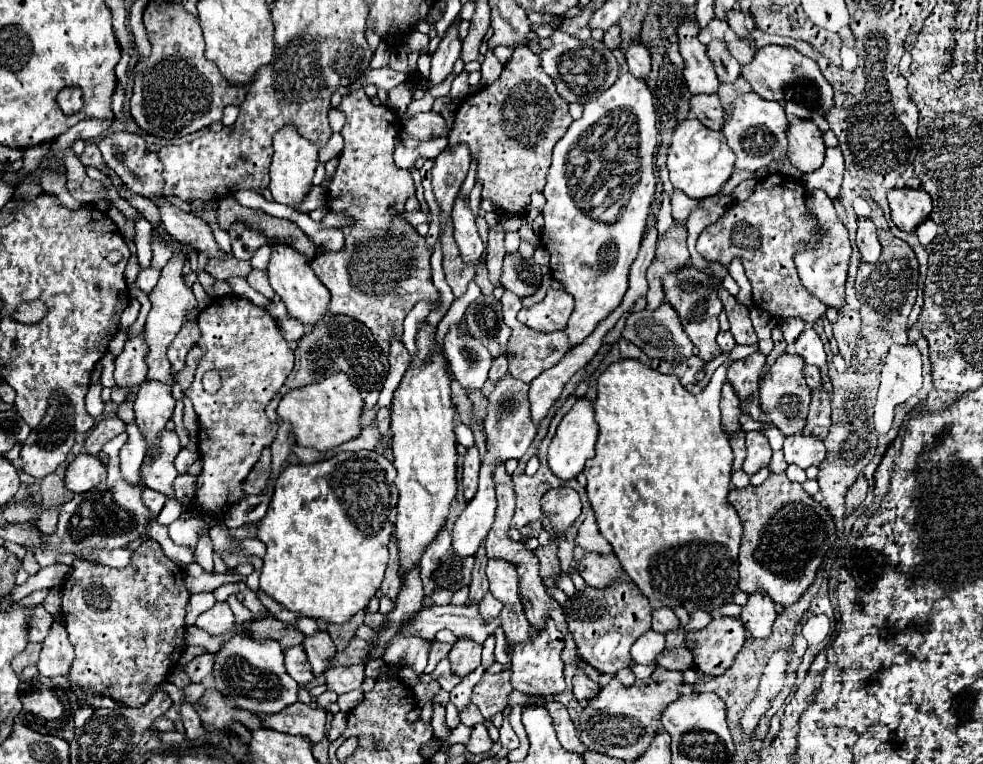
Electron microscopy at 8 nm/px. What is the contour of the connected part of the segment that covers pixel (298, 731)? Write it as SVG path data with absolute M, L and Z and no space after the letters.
M295 702L281 712L275 714L259 714L259 722L263 728L279 730L293 736L305 736L313 744L317 744L325 736L325 710L311 708L307 704Z

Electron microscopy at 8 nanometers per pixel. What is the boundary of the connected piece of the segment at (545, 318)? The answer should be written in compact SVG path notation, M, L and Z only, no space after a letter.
M549 290L539 304L531 308L521 308L517 318L533 330L555 332L567 326L571 312L573 312L573 298L565 290Z

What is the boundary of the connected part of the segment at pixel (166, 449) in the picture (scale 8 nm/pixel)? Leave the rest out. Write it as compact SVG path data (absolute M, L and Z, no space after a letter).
M163 430L159 444L149 452L149 456L143 460L141 468L141 482L157 492L173 494L173 480L177 478L173 460L179 454L179 438L173 430Z

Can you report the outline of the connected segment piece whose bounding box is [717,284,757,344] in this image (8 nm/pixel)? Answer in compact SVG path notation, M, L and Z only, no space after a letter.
M722 284L719 285L717 293L721 302L723 302L723 308L725 308L725 314L731 322L731 334L735 338L737 344L755 344L757 342L757 334L751 326L751 320L749 320L749 310L739 304L729 292L723 288Z

